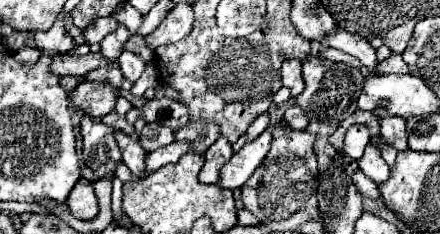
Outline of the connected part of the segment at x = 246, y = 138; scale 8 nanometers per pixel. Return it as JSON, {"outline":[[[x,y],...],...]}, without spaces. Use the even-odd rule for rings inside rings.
{"outline":[[[263,113],[263,115],[259,115],[251,125],[249,125],[249,129],[235,141],[235,145],[233,145],[233,151],[237,153],[243,145],[247,145],[249,141],[253,141],[253,139],[257,139],[263,131],[265,131],[265,127],[267,127],[267,123],[269,123],[269,117],[267,117],[267,113]]]}

